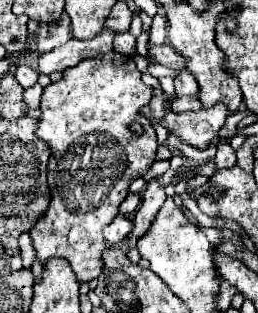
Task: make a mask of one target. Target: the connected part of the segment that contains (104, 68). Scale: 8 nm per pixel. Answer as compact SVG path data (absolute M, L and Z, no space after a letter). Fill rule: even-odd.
M117 51L83 59L75 67L65 69L61 81L51 83L43 89L41 95L43 115L35 135L43 139L51 149L51 157L47 163L47 183L51 191L51 201L47 211L37 217L29 233L39 261L45 263L51 257L67 259L79 283L99 277L103 267L101 251L103 247L107 247L101 229L107 223L111 223L113 217L117 215L119 203L127 197L129 183L141 177L155 161L157 135L151 121L145 119L141 113L141 109L151 101L151 95L153 89L141 81L141 73L135 61ZM133 121L139 121L143 125L145 133L141 137L129 131L129 123Z

